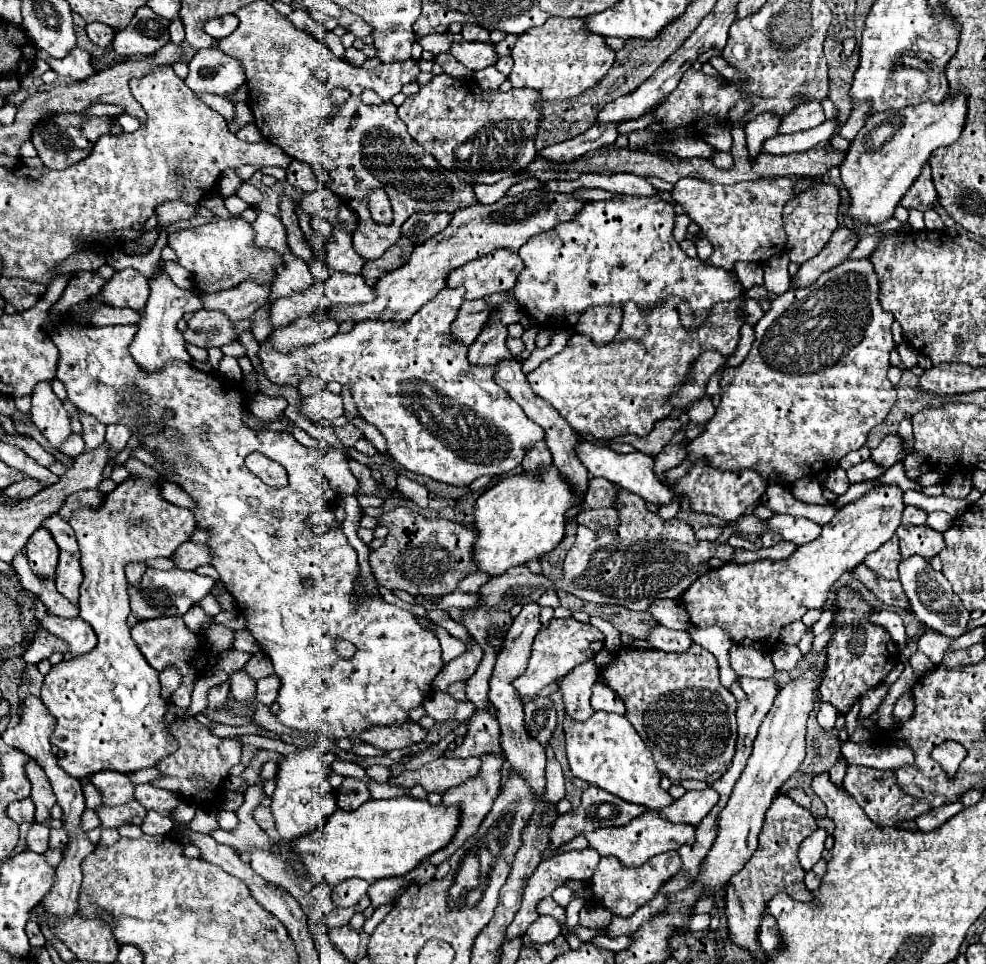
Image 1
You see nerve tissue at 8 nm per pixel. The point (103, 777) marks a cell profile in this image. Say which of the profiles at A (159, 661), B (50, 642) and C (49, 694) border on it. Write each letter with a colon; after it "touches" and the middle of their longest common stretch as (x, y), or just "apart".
A: apart
B: apart
C: touches (107, 769)

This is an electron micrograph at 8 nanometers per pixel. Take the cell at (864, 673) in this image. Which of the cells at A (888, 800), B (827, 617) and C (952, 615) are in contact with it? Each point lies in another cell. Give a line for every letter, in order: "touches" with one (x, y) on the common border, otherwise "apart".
A: apart
B: touches (835, 616)
C: apart

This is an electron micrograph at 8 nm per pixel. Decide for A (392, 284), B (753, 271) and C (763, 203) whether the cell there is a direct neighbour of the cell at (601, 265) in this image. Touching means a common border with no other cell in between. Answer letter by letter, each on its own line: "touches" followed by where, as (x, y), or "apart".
A: touches (550, 228)
B: touches (739, 280)
C: touches (719, 266)

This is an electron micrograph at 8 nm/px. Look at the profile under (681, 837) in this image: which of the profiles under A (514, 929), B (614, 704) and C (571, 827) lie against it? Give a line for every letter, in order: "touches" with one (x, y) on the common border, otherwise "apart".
A: touches (594, 850)
B: apart
C: touches (616, 826)

